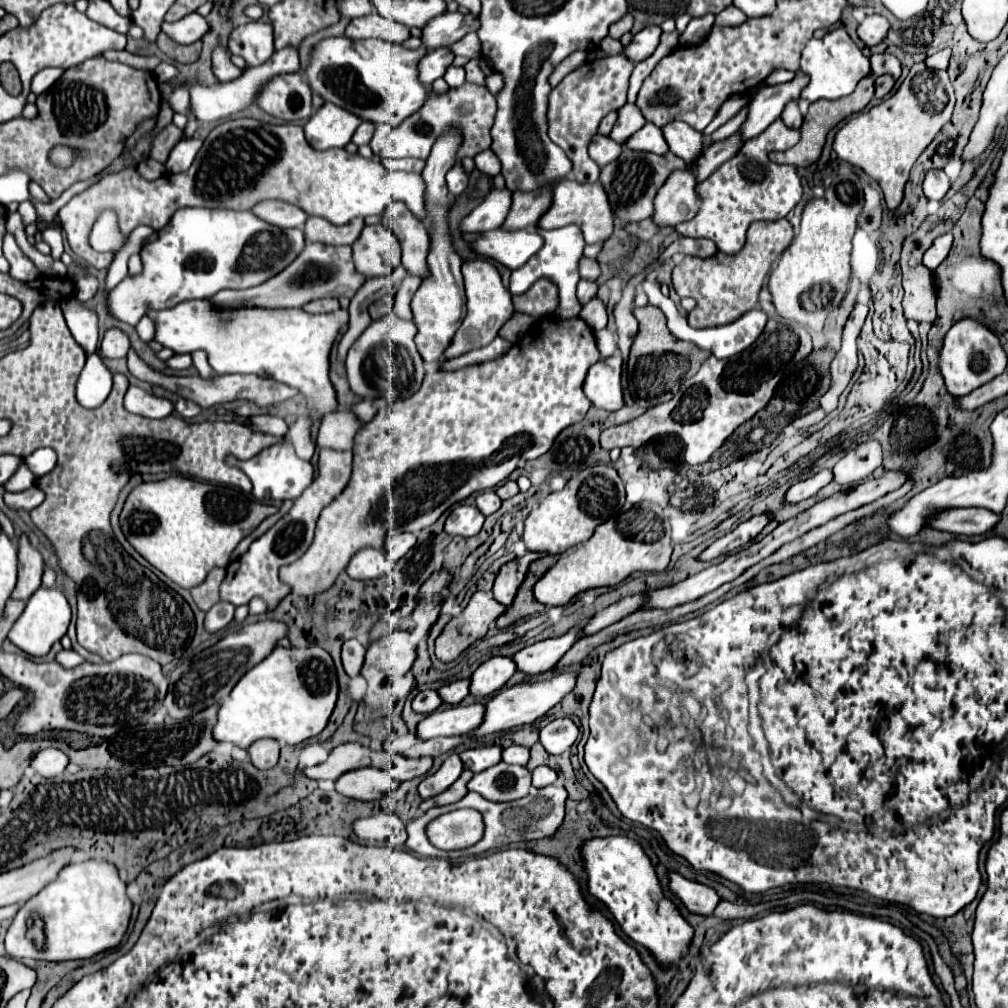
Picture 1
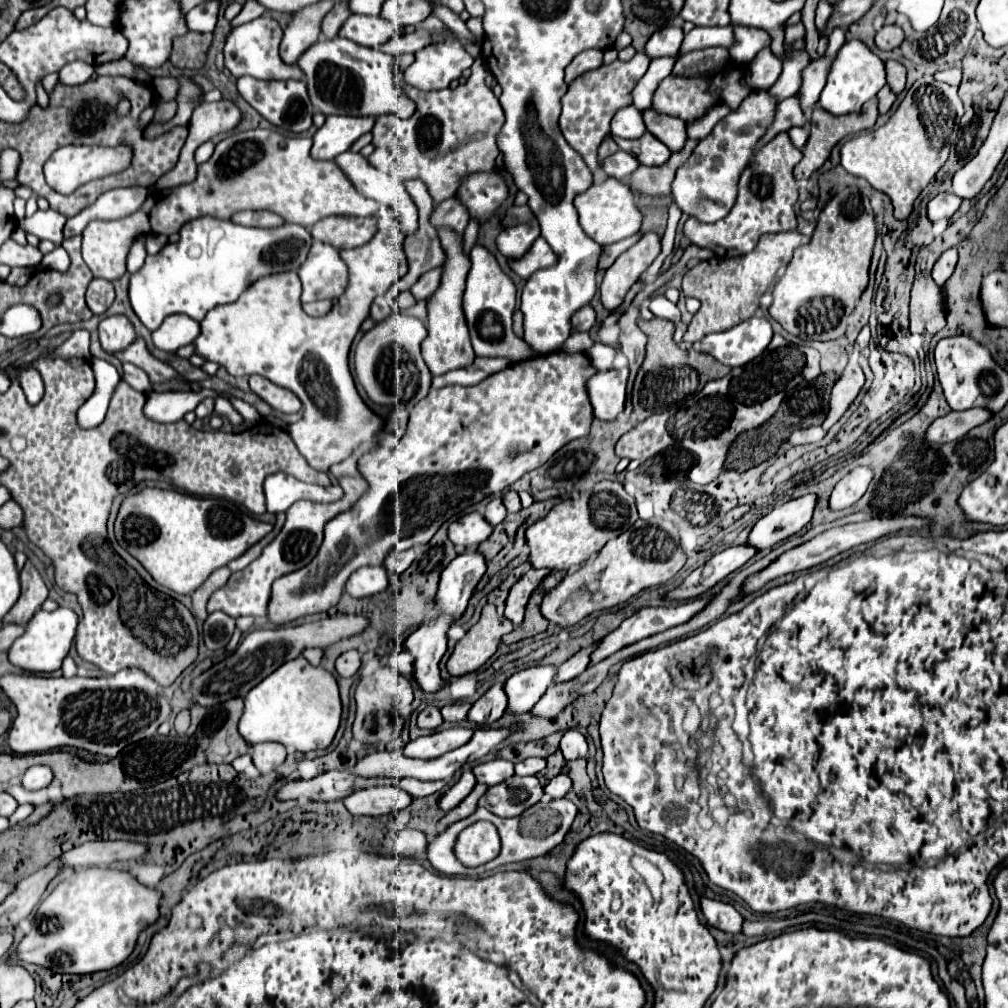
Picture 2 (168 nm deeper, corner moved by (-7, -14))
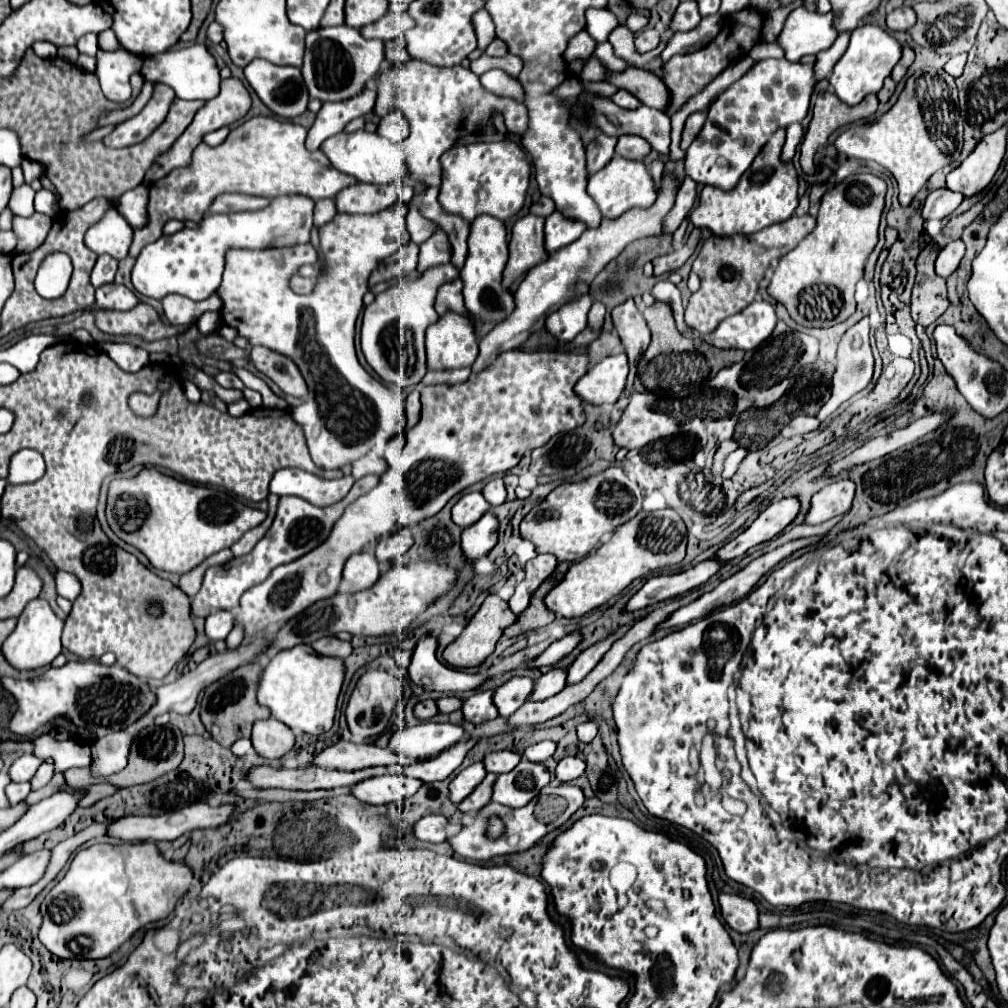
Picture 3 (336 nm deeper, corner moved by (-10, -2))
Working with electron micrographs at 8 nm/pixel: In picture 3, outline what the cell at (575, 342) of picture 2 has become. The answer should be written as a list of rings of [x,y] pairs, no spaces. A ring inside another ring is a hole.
[[[478,216],[470,224],[468,258],[466,258],[464,268],[460,270],[460,278],[464,282],[464,302],[466,302],[468,312],[476,320],[500,322],[512,312],[514,298],[502,286],[502,272],[504,272],[506,260],[508,260],[508,244],[506,244],[504,222],[496,220],[494,216]]]

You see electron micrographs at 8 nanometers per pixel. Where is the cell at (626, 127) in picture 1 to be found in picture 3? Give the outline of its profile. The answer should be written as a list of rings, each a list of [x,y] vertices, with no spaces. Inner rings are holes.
[[[624,88],[618,90],[616,94],[612,94],[612,100],[620,106],[620,108],[628,108],[628,110],[634,110],[640,106],[640,100],[636,100],[636,96],[628,94]]]

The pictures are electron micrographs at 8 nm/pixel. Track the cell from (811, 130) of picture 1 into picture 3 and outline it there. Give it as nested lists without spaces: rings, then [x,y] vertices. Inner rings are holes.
[[[820,92],[816,96],[812,122],[800,146],[800,166],[806,174],[814,174],[814,154],[820,146],[826,144],[828,136],[844,124],[858,122],[876,112],[878,98],[876,94],[866,96],[858,106],[848,106],[832,92]]]

